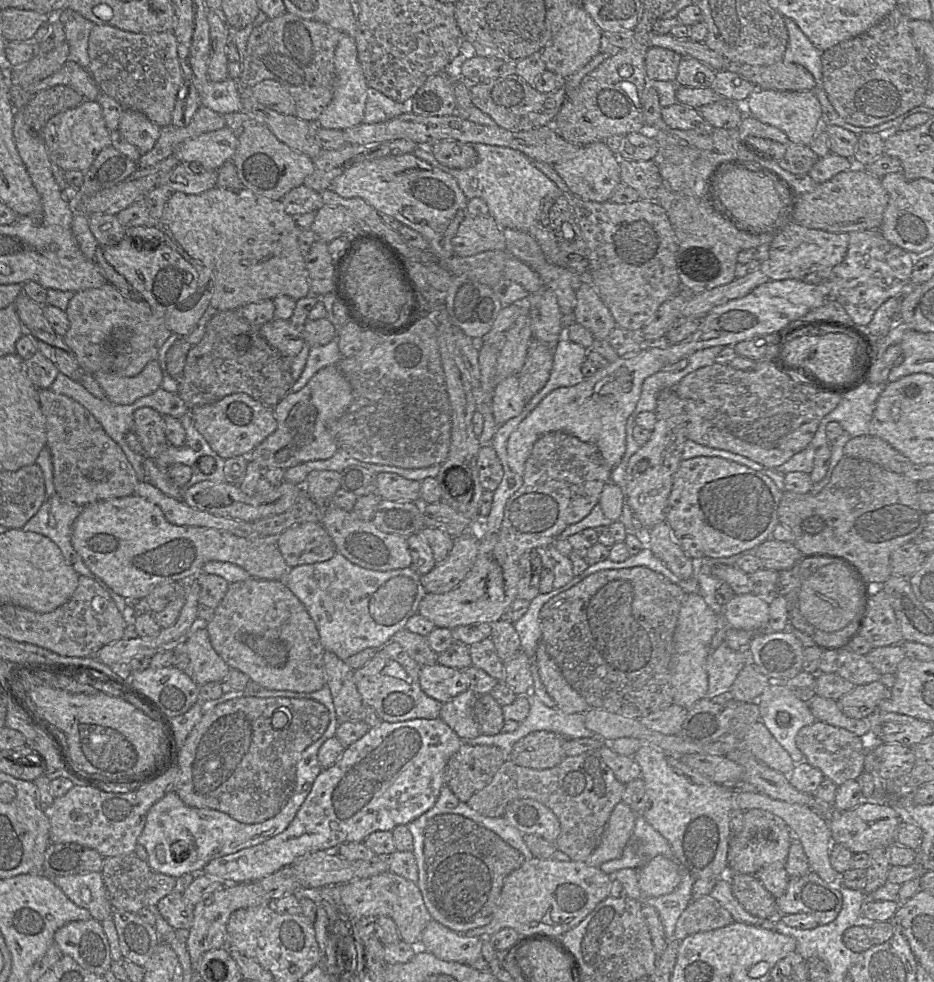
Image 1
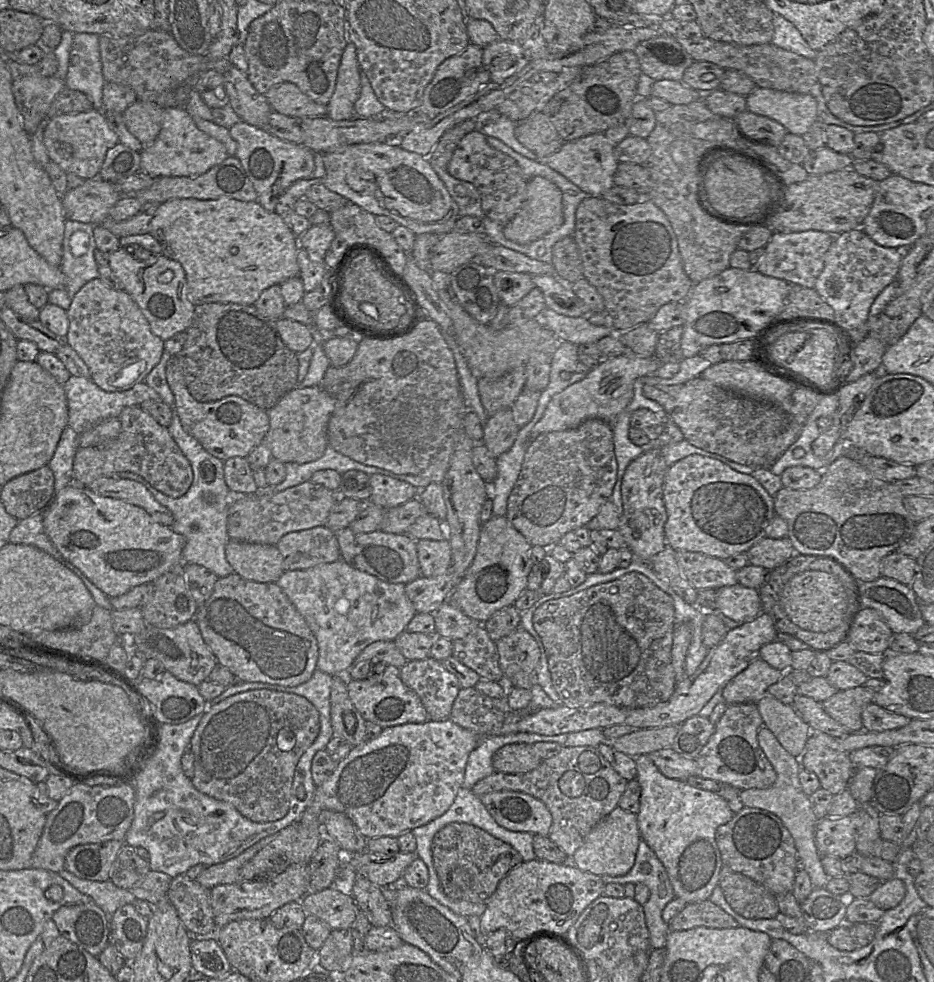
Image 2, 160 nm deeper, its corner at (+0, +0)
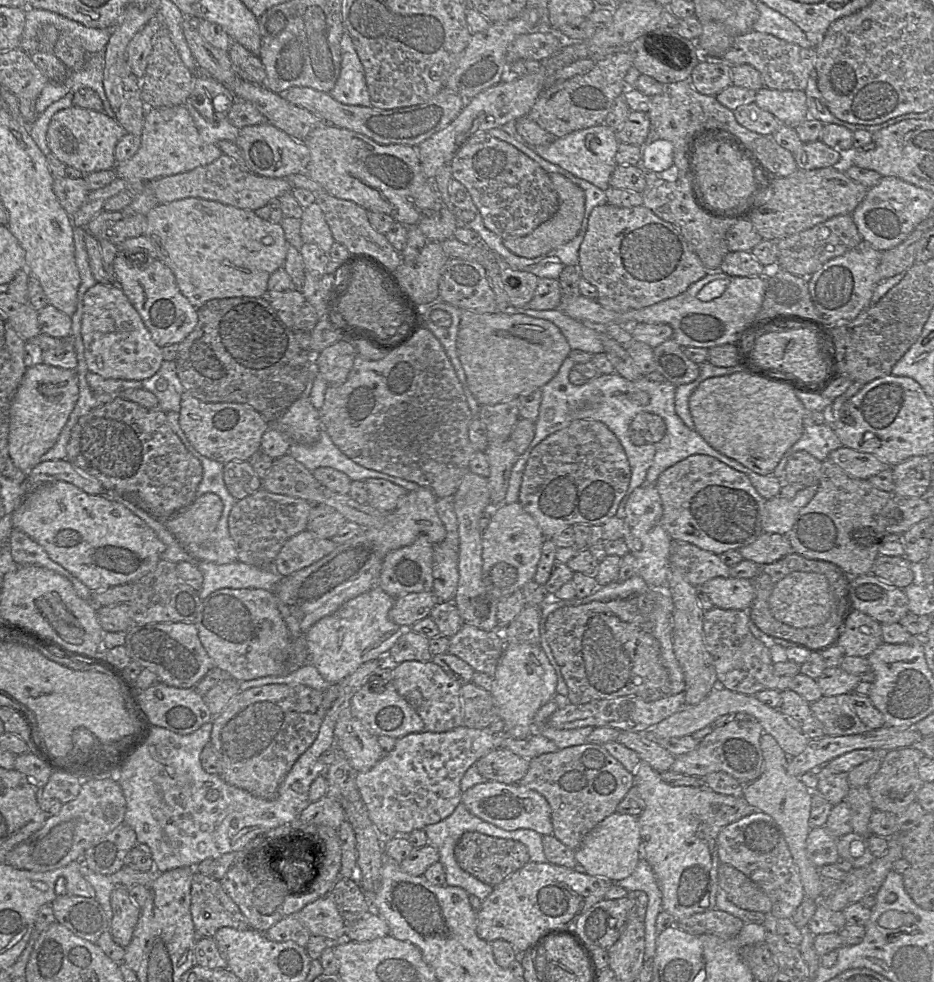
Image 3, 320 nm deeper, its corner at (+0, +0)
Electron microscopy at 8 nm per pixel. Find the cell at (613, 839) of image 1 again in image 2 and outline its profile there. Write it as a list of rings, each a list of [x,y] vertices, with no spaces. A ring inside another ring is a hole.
[[[618,806],[593,828],[572,858],[583,872],[597,876],[622,876],[633,867],[640,840],[637,815]]]

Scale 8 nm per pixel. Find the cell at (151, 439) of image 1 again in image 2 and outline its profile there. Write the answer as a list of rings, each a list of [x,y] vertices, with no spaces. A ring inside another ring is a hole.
[[[141,406],[124,408],[117,418],[121,423],[120,433],[109,443],[102,444],[100,447],[113,466],[114,474],[132,472],[167,496],[173,498],[183,496],[192,485],[193,470],[168,428],[160,425]]]

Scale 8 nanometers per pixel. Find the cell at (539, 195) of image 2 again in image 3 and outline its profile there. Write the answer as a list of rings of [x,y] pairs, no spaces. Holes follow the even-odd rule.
[[[549,174],[559,198],[557,212],[549,220],[540,224],[531,233],[516,237],[503,239],[504,246],[512,253],[525,258],[536,258],[568,243],[578,234],[585,213],[584,191],[560,174]]]

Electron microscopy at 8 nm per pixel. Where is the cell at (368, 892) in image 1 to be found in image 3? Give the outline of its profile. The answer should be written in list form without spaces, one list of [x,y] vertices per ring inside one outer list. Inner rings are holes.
[[[329,896],[321,897],[302,908],[298,916],[313,936],[322,936],[329,942],[345,939],[345,921]]]

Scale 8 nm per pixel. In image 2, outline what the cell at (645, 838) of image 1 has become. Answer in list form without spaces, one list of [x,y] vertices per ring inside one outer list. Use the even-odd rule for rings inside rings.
[[[641,839],[636,854],[636,859],[630,871],[622,876],[600,876],[605,885],[607,884],[620,884],[626,885],[628,883],[643,883],[649,889],[649,898],[643,905],[646,926],[649,931],[649,943],[651,949],[664,948],[666,946],[667,935],[670,931],[669,923],[666,923],[662,918],[662,911],[665,906],[673,900],[676,896],[662,862],[658,859],[656,854],[648,846],[648,844]]]

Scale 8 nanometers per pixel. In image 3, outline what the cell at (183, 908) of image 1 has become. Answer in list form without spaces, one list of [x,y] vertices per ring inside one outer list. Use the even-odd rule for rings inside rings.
[[[195,871],[190,896],[192,920],[201,937],[214,937],[222,927],[251,928],[239,907],[224,891],[220,880]]]

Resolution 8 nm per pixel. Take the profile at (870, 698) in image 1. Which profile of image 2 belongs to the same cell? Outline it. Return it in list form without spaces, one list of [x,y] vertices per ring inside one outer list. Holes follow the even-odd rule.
[[[865,686],[838,691],[822,703],[825,712],[836,722],[849,730],[849,733],[863,731],[862,710],[878,690]]]

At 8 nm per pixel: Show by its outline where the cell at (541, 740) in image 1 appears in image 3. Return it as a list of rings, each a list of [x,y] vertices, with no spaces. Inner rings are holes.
[[[498,748],[481,757],[476,763],[478,772],[487,781],[518,784],[529,769],[530,760],[505,748]]]

